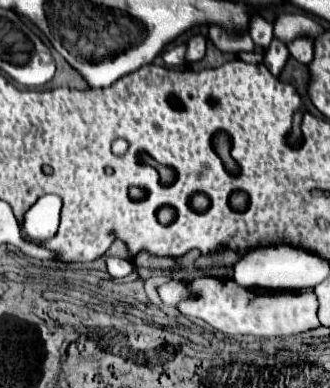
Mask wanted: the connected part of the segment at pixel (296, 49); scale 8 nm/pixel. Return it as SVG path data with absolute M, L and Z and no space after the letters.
M297 38L289 44L291 56L301 64L311 64L313 60L313 42L309 38Z

